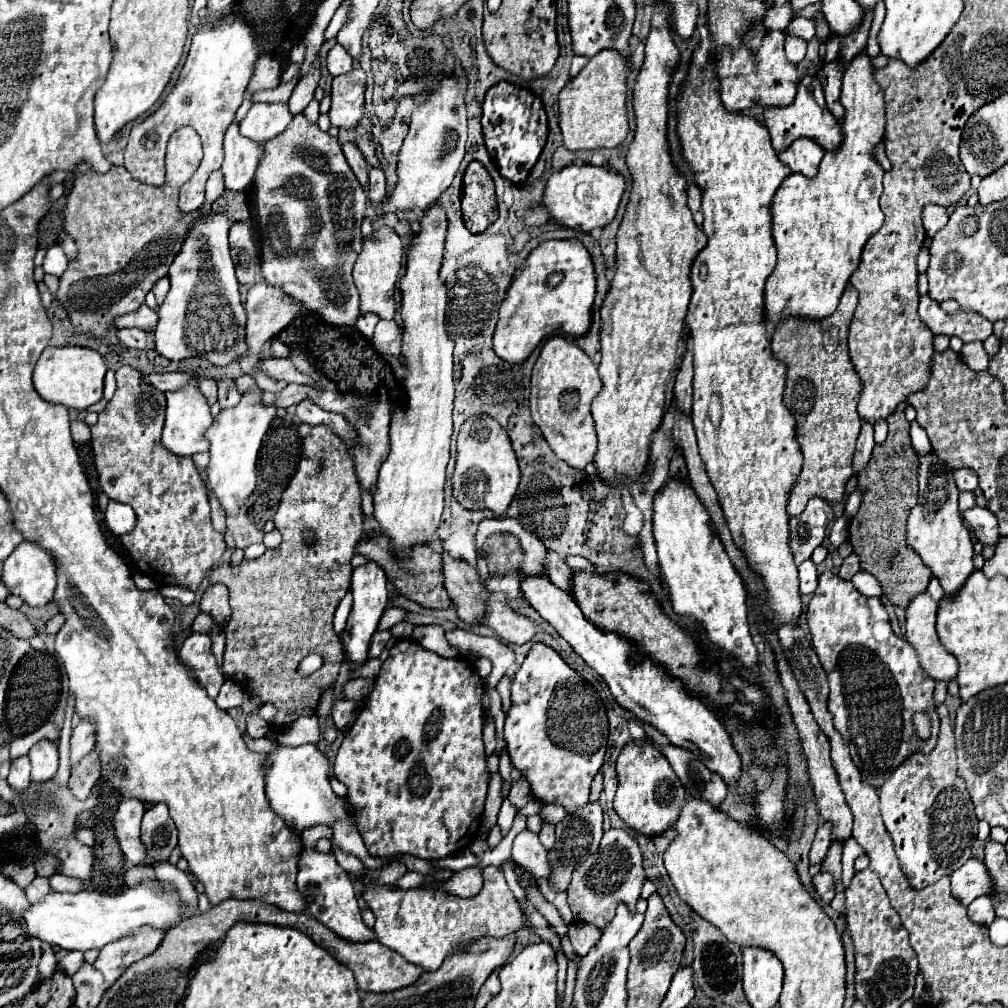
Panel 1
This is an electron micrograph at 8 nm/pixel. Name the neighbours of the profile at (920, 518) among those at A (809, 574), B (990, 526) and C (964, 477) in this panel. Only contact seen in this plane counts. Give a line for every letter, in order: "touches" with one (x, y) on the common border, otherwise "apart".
A: apart
B: touches (967, 525)
C: touches (955, 481)

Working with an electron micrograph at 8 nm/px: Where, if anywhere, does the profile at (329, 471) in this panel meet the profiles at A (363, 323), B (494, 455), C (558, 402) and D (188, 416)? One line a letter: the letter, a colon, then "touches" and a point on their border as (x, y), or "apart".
A: apart
B: apart
C: apart
D: apart

